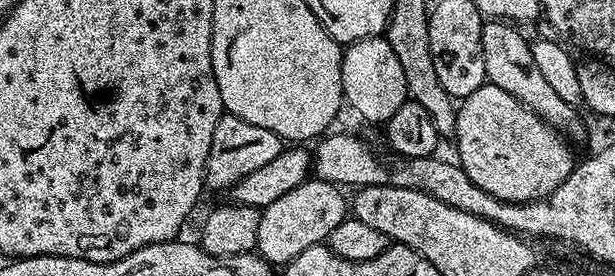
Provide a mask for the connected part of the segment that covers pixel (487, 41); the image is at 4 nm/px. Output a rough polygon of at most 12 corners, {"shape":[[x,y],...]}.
{"shape":[[485,20],[487,84],[569,138],[584,121],[546,83],[529,38]]}

